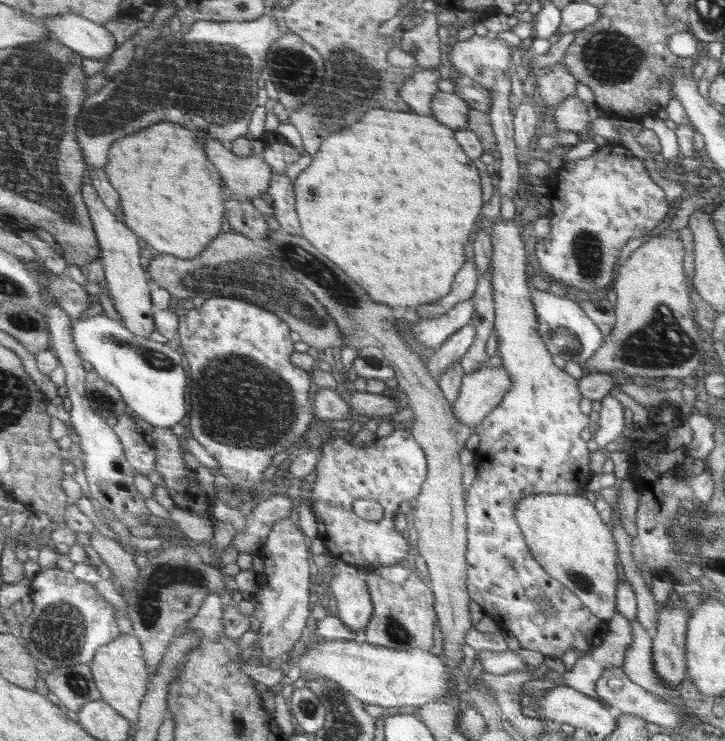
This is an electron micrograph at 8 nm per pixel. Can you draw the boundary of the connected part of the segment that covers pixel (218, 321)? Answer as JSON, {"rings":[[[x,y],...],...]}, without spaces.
{"rings":[[[215,297],[206,300],[201,308],[185,309],[179,306],[176,314],[179,318],[178,334],[181,340],[182,350],[184,356],[189,361],[189,375],[191,376],[187,388],[188,404],[191,404],[191,412],[189,413],[189,420],[186,422],[187,434],[195,438],[210,456],[216,459],[220,464],[220,472],[227,477],[236,488],[235,495],[248,494],[250,486],[256,486],[262,482],[262,472],[272,464],[272,456],[280,456],[280,452],[288,453],[288,448],[292,444],[301,444],[312,442],[308,438],[308,432],[312,432],[312,425],[316,424],[318,418],[315,409],[316,396],[316,380],[312,380],[312,372],[308,368],[300,368],[300,364],[292,362],[292,354],[296,351],[296,342],[292,336],[292,327],[285,321],[280,320],[276,313],[268,312],[268,309],[260,308],[258,305],[251,304],[250,301],[238,300],[235,297]]]}

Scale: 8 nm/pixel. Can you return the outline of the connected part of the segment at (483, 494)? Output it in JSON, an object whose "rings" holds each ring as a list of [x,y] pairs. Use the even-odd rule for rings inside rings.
{"rings":[[[497,218],[494,221],[494,226],[492,226],[492,238],[490,238],[490,243],[492,243],[492,289],[494,289],[494,312],[495,321],[493,324],[493,330],[498,336],[498,346],[497,353],[498,356],[502,358],[504,369],[508,370],[508,373],[514,379],[514,386],[510,388],[510,391],[503,396],[500,404],[483,420],[482,423],[478,423],[473,426],[475,432],[480,436],[478,449],[474,451],[473,462],[475,463],[477,475],[475,480],[472,481],[470,486],[470,491],[468,492],[467,504],[467,588],[470,590],[471,600],[477,602],[481,607],[486,616],[490,617],[498,626],[498,630],[502,634],[510,632],[516,636],[516,640],[520,643],[521,648],[526,648],[526,650],[536,650],[544,656],[556,656],[556,658],[562,658],[567,654],[567,651],[571,648],[579,650],[581,656],[586,656],[591,650],[598,648],[602,644],[604,637],[609,628],[609,621],[600,619],[591,612],[591,609],[587,607],[577,597],[573,592],[570,592],[559,580],[552,577],[532,556],[531,549],[528,548],[526,538],[523,536],[523,531],[519,527],[519,521],[515,517],[515,509],[518,507],[520,501],[523,500],[525,496],[532,496],[533,494],[577,494],[576,492],[581,492],[586,490],[583,486],[586,486],[592,478],[592,470],[590,470],[590,450],[588,450],[588,444],[580,438],[580,432],[586,430],[590,426],[590,418],[584,416],[578,408],[580,400],[582,400],[582,393],[579,391],[579,384],[572,378],[572,375],[562,372],[558,366],[552,364],[552,356],[548,354],[544,342],[542,342],[543,337],[539,335],[538,330],[538,320],[536,318],[535,304],[532,301],[532,296],[528,292],[528,284],[526,284],[526,268],[524,268],[524,244],[518,236],[518,230],[516,230],[516,224],[514,221],[503,221]],[[537,596],[545,596],[547,600],[551,601],[551,610],[541,611],[539,604],[536,604]]]}

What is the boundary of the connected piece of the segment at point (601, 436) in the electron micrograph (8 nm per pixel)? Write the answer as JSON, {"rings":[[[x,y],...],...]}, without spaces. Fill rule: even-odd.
{"rings":[[[606,395],[600,400],[602,409],[596,413],[596,429],[591,433],[591,439],[597,448],[603,448],[608,442],[620,439],[625,426],[624,408],[614,396]]]}

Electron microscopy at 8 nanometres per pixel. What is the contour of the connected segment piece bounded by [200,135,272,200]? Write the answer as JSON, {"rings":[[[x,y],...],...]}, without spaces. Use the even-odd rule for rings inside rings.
{"rings":[[[202,135],[200,141],[203,141],[204,149],[208,152],[208,157],[212,160],[212,163],[222,173],[228,192],[234,192],[246,200],[256,196],[261,197],[262,194],[266,193],[265,190],[268,188],[272,173],[270,166],[263,161],[260,154],[253,155],[252,152],[250,156],[242,158],[236,156],[226,143],[211,136]]]}

